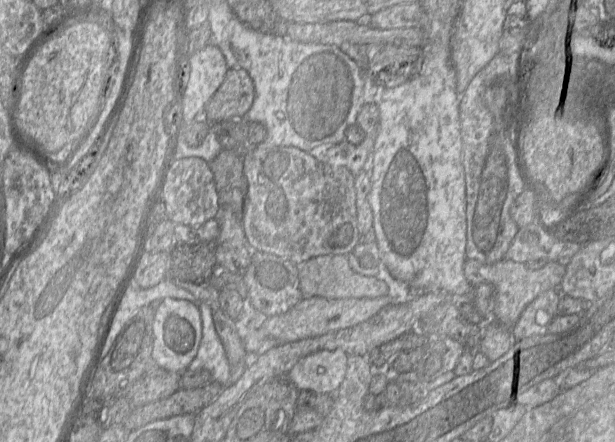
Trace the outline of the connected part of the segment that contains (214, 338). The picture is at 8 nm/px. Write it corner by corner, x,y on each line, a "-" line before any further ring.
206,303
199,304
203,324
203,337
199,351
188,370
206,369
214,382
224,387
230,382
230,364
219,334
215,329
211,307

